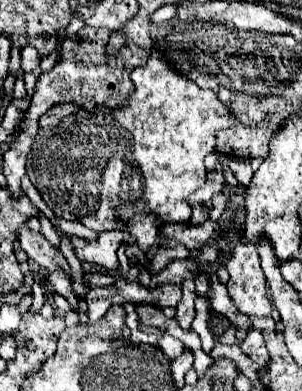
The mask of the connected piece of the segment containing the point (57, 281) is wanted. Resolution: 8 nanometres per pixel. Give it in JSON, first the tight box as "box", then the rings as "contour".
{"box":[49,271,79,311],"contour":[[[63,271],[49,273],[49,283],[53,285],[53,289],[55,289],[57,293],[61,293],[61,295],[69,301],[69,305],[71,305],[71,309],[73,309],[73,311],[77,311],[77,309],[79,309],[79,299],[75,297],[73,287],[71,287],[71,281],[67,279],[67,275],[65,275]]]}

